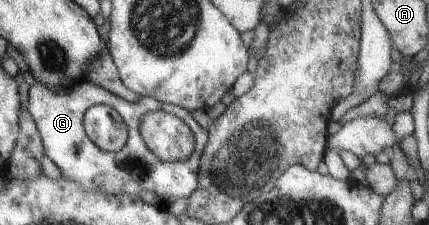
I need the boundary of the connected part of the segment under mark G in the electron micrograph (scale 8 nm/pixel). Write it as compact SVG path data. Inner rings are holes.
M83 79L75 86L68 88L54 88L37 81L31 87L30 94L30 112L35 116L42 131L48 156L56 162L65 179L76 181L89 190L102 190L113 195L139 195L139 191L151 191L170 201L180 197L189 197L197 189L200 159L208 143L208 129L201 127L191 116L191 112L185 108L160 102L151 96L141 96L137 101L130 102L99 87L89 79ZM97 104L110 105L116 109L128 125L128 138L121 151L105 151L88 138L83 124L84 113L87 108ZM157 110L180 117L194 131L196 147L186 160L162 162L145 145L139 133L140 117L145 112Z

